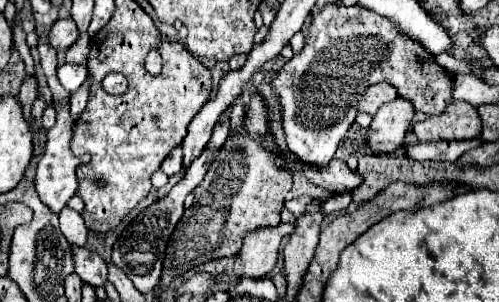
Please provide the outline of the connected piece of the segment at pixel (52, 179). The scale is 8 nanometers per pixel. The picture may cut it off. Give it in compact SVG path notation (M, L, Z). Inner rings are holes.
M51 102L51 106L57 110L57 122L55 126L49 130L49 140L45 146L45 154L39 160L37 166L37 176L35 176L35 188L37 194L41 198L43 204L47 204L53 212L59 212L61 208L67 206L69 198L75 194L77 190L77 176L75 176L75 168L81 162L79 158L73 156L71 152L71 136L73 136L73 118L69 116L69 104L59 104L59 102Z

